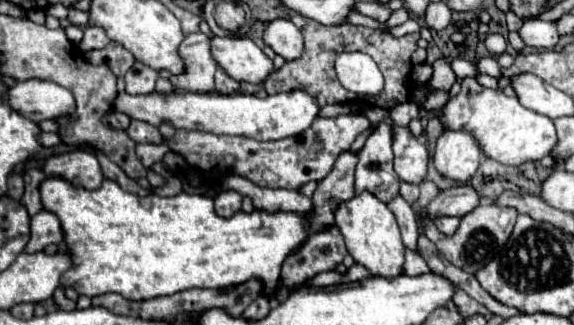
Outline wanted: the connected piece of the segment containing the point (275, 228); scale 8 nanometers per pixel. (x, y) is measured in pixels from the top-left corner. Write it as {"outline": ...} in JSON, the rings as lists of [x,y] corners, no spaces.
{"outline":[[[47,176],[39,184],[39,192],[43,210],[55,214],[61,222],[63,238],[73,262],[73,266],[63,272],[61,284],[89,298],[115,292],[127,300],[149,300],[157,296],[171,296],[189,288],[227,288],[253,276],[263,280],[264,294],[270,299],[279,282],[283,260],[303,240],[307,240],[309,234],[309,224],[303,220],[303,214],[269,214],[255,210],[251,214],[237,212],[231,218],[221,218],[215,214],[211,198],[185,192],[173,198],[163,198],[157,194],[137,196],[121,190],[113,180],[105,180],[97,190],[85,190],[81,186],[73,186],[61,176]]]}

